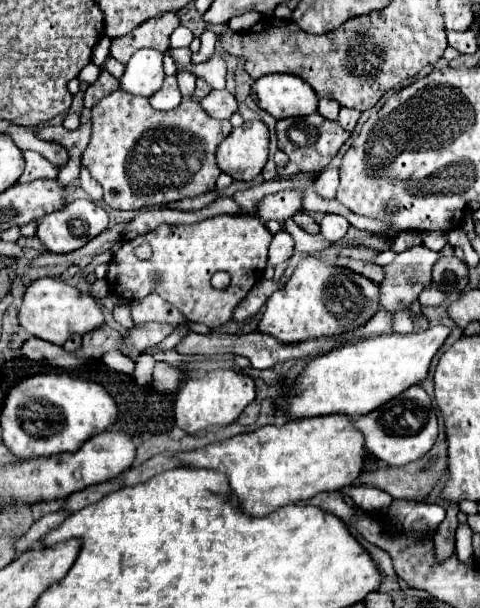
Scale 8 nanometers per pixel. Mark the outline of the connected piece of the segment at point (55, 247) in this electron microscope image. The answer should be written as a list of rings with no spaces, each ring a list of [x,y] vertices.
[[[77,199],[77,201],[69,203],[65,209],[49,213],[43,219],[39,219],[37,237],[45,245],[47,251],[51,251],[51,253],[69,253],[69,251],[81,249],[93,237],[103,233],[107,229],[107,223],[109,223],[107,211],[99,203],[93,203],[89,199],[87,201],[85,199]]]

